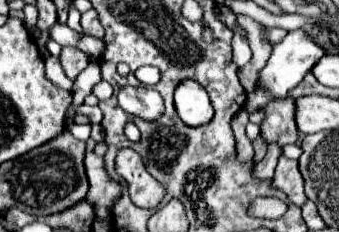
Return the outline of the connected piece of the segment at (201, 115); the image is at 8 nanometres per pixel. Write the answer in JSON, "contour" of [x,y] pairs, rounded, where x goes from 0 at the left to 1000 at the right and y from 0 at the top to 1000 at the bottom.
{"contour":[[[546,345],[516,388],[516,466],[558,543],[599,543],[628,509],[628,457],[608,388],[581,353]]]}

